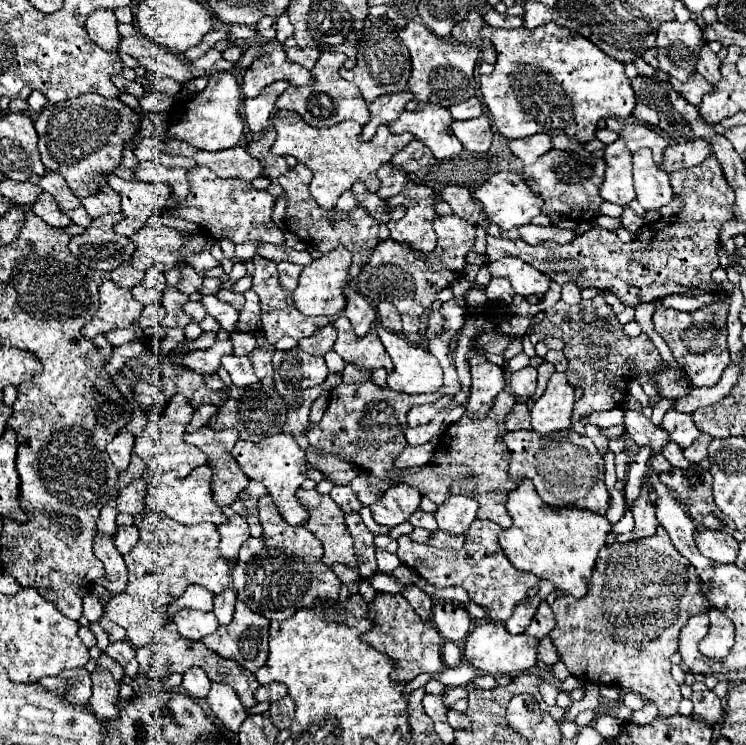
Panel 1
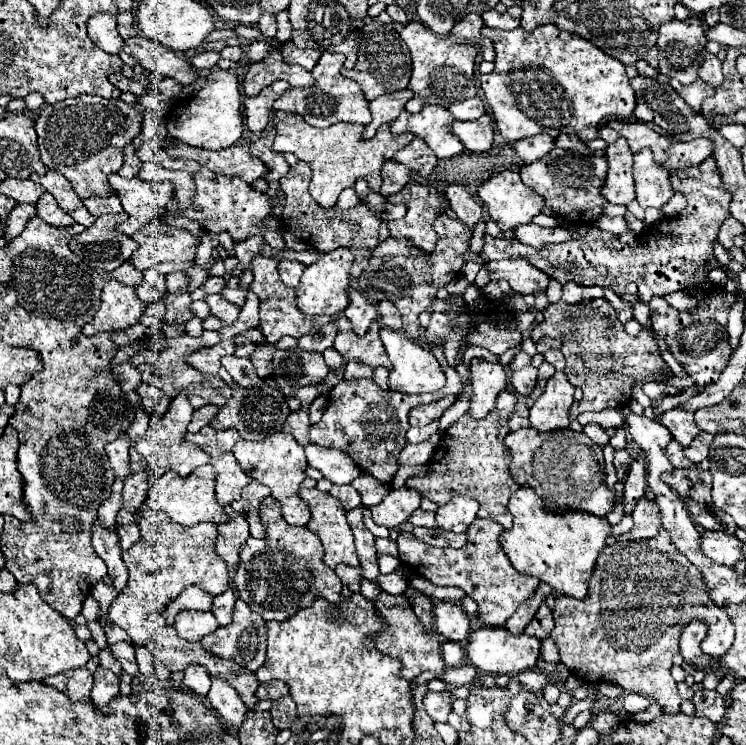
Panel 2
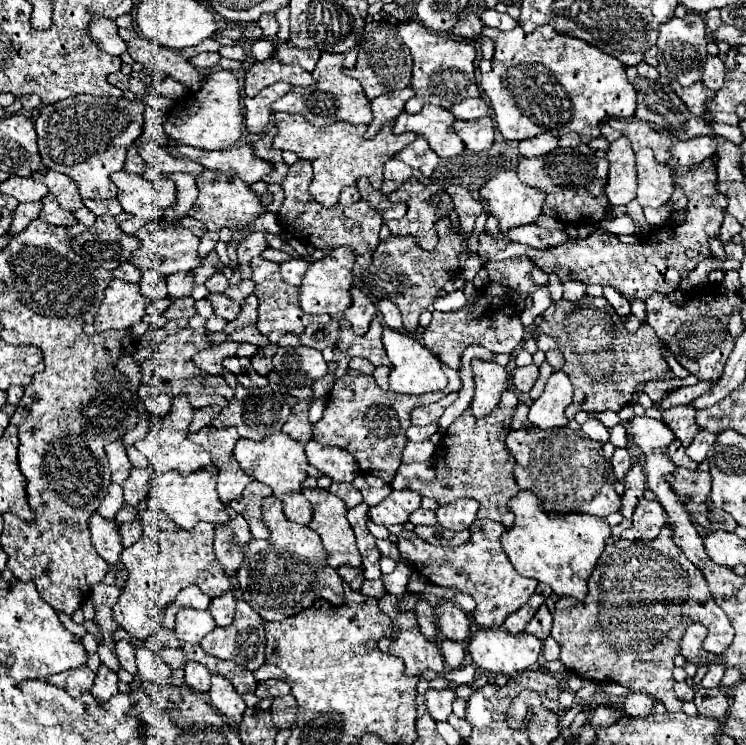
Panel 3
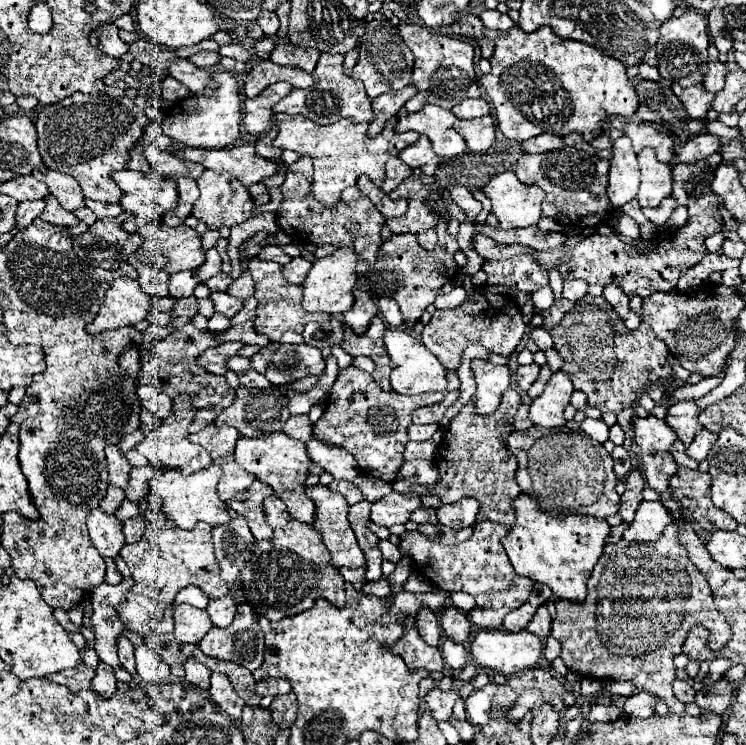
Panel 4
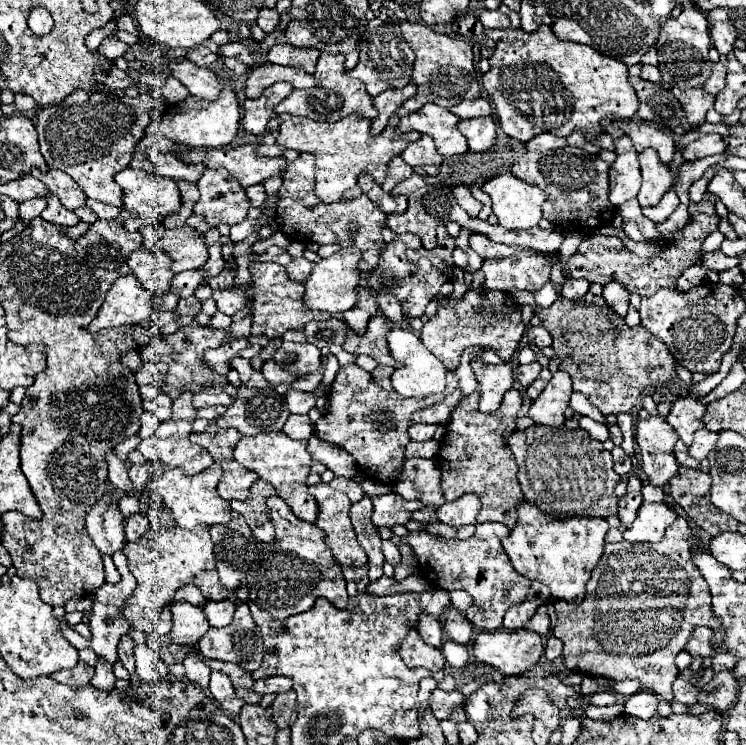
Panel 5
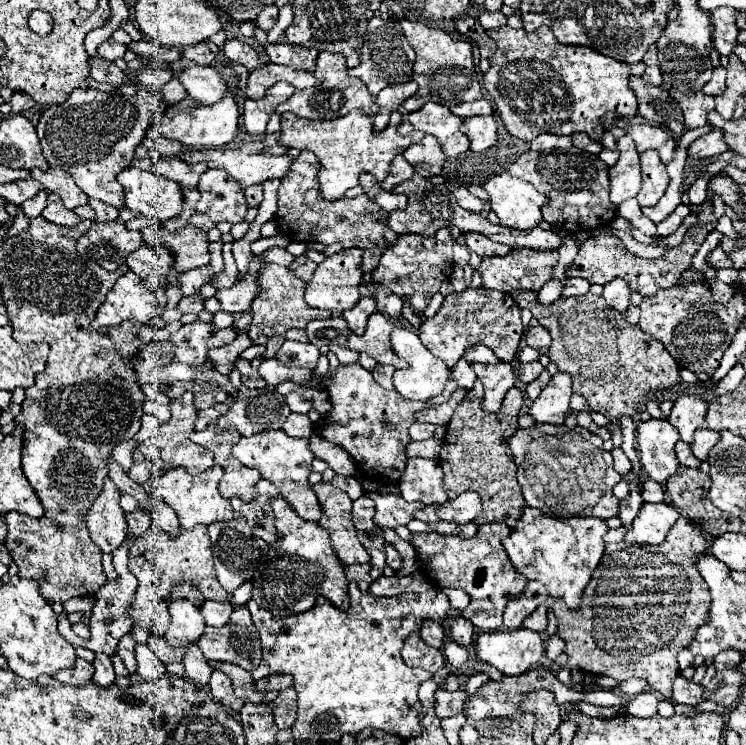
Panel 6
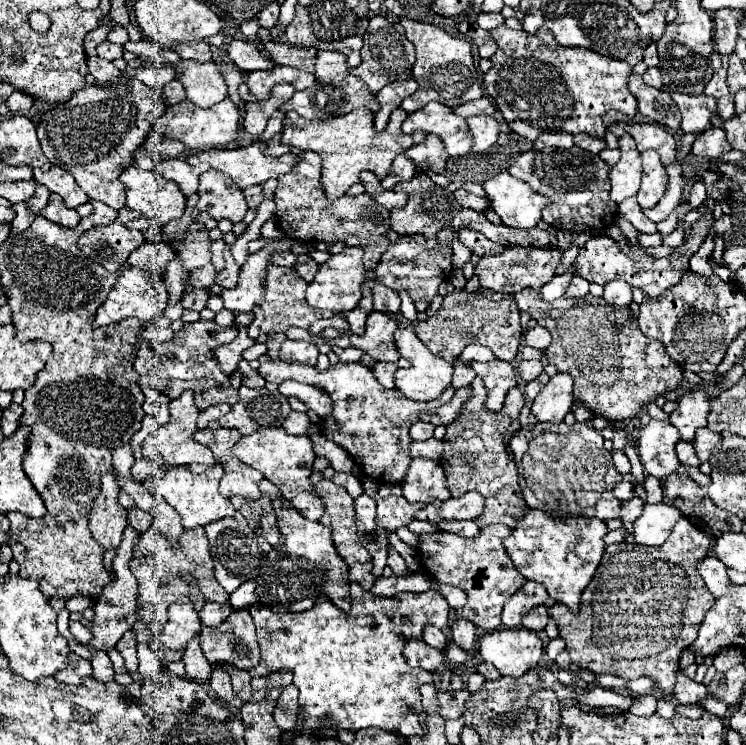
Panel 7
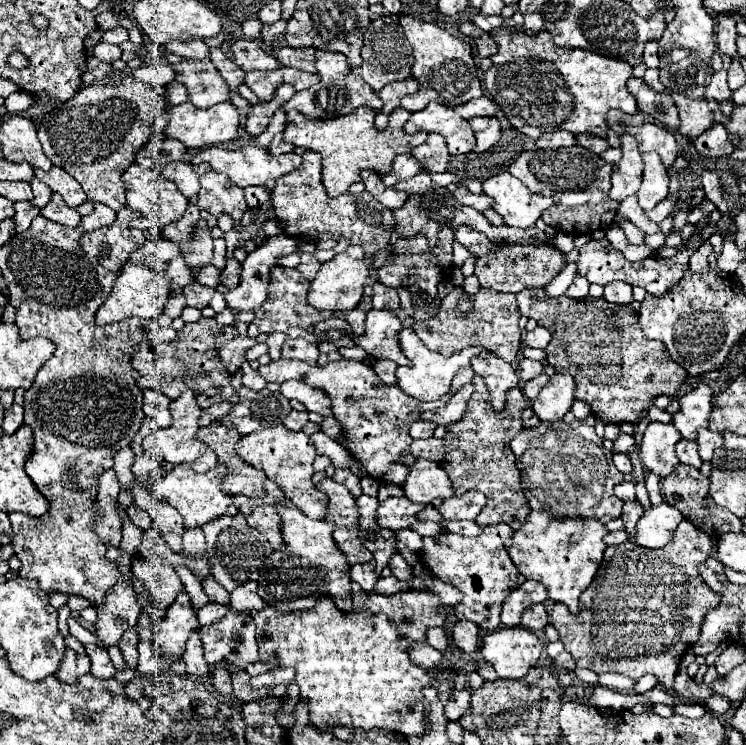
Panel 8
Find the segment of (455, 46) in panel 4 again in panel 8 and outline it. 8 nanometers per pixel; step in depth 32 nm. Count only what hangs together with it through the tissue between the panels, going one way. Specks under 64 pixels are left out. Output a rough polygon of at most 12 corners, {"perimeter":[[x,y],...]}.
{"perimeter":[[400,16],[420,90],[408,112],[482,96],[468,42]]}

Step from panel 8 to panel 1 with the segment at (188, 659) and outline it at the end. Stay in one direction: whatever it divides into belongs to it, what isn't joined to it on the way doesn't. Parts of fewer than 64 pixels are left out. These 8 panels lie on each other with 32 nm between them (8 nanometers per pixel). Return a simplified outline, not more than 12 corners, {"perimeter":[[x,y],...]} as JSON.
{"perimeter":[[190,668],[182,688],[192,698],[206,698],[210,680],[202,668]]}

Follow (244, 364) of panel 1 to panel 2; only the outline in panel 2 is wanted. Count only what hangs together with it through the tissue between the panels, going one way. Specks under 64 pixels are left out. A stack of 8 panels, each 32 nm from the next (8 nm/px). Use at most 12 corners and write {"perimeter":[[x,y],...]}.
{"perimeter":[[224,356],[222,366],[238,386],[260,386],[248,358]]}

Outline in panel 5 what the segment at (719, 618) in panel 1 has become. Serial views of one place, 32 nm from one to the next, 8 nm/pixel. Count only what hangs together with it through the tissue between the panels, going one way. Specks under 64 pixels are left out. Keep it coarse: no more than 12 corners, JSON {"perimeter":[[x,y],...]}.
{"perimeter":[[678,516],[606,544],[586,598],[556,600],[568,670],[638,680],[674,714],[676,654],[724,632]]}

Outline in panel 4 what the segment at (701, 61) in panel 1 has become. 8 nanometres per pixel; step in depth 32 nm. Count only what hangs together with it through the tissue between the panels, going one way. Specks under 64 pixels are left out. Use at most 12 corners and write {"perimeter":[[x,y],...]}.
{"perimeter":[[708,60],[704,88],[720,92],[724,88],[726,66]]}

